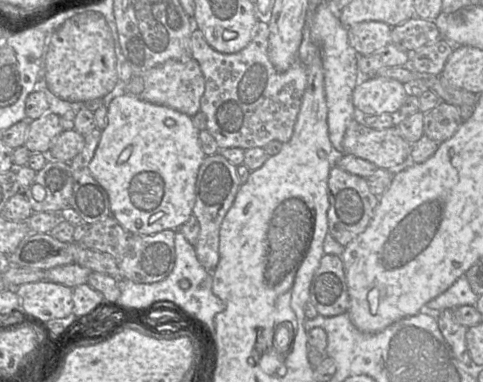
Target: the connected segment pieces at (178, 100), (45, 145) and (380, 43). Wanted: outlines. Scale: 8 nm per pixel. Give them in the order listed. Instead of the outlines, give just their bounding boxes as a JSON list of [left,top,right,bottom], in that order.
[[125,58,205,117],[24,111,63,155],[346,21,392,56]]

